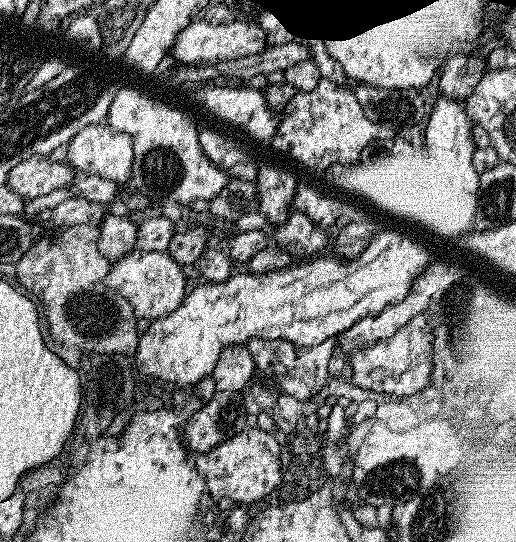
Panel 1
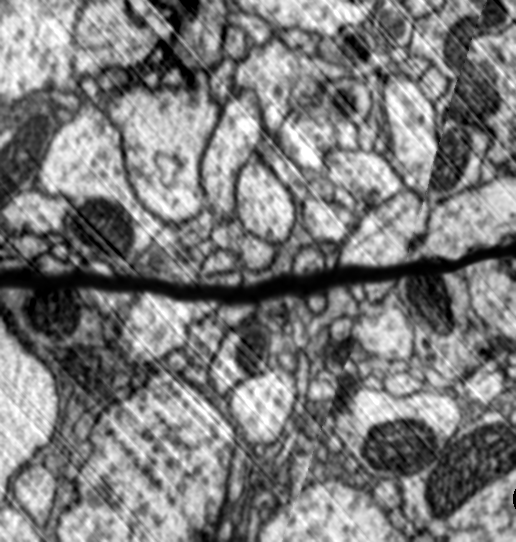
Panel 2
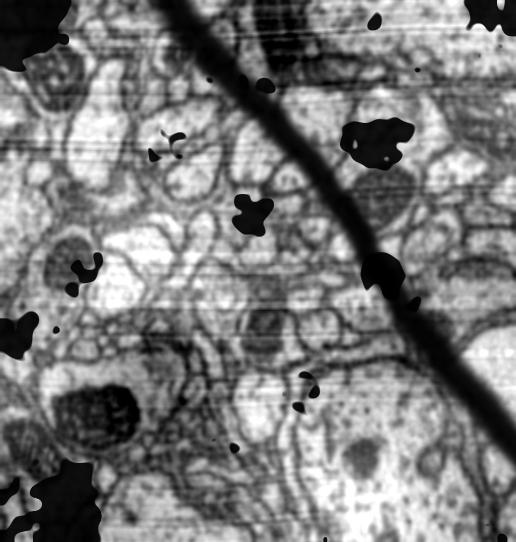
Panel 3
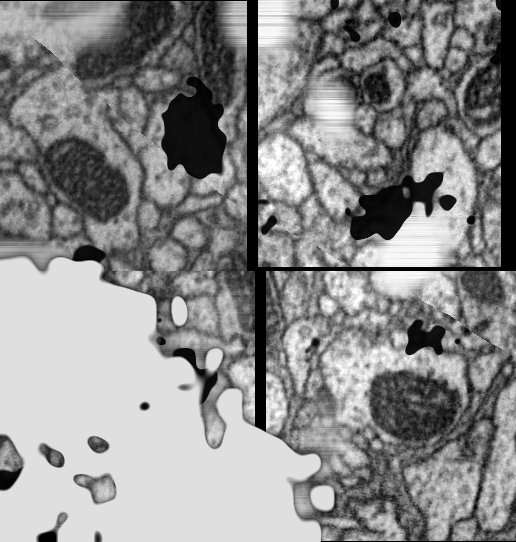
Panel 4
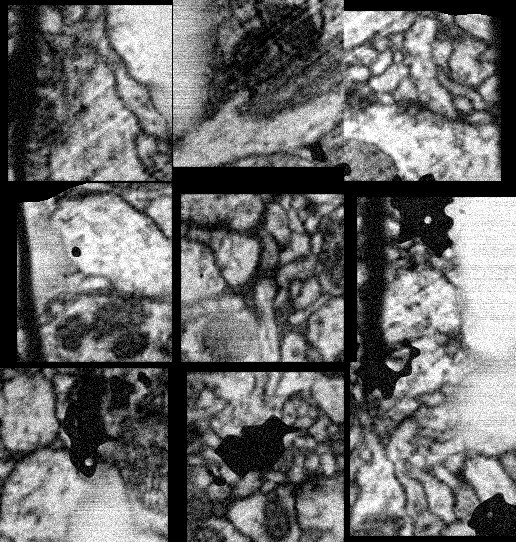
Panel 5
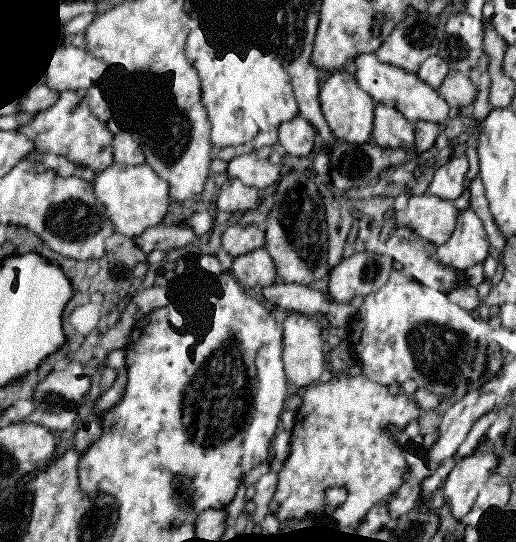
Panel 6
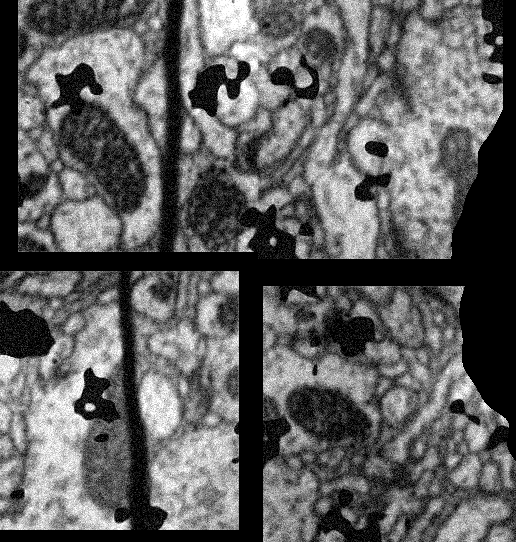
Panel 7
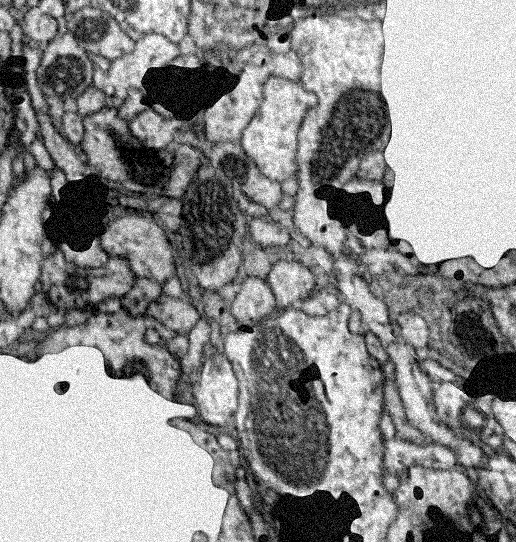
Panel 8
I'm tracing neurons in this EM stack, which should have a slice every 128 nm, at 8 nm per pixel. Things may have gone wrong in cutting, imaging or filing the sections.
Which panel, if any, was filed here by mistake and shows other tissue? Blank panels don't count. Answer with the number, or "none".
5

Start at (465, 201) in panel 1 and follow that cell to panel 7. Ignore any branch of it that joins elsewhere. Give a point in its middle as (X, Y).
(344, 198)

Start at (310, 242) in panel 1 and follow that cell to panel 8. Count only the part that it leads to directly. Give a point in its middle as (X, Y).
(235, 106)

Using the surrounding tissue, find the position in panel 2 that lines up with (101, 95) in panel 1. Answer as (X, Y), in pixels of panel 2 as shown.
(31, 163)

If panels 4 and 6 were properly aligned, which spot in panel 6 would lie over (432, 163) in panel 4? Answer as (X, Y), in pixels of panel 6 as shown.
(500, 121)

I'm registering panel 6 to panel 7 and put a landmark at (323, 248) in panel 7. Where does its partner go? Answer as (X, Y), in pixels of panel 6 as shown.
(491, 237)

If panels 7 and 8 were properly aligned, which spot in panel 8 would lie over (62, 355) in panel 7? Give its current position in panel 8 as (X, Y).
(375, 351)

